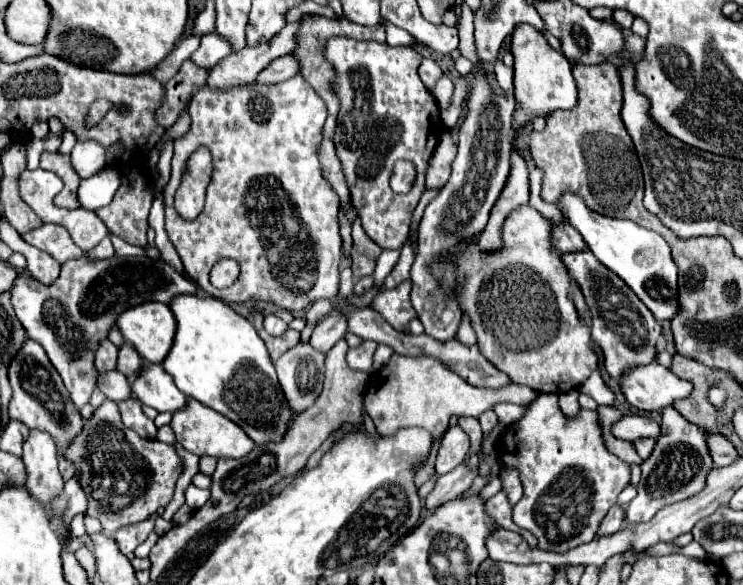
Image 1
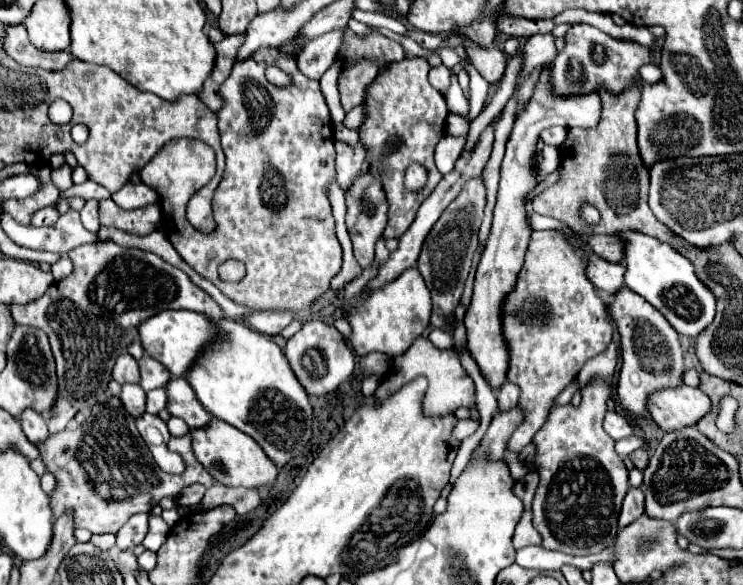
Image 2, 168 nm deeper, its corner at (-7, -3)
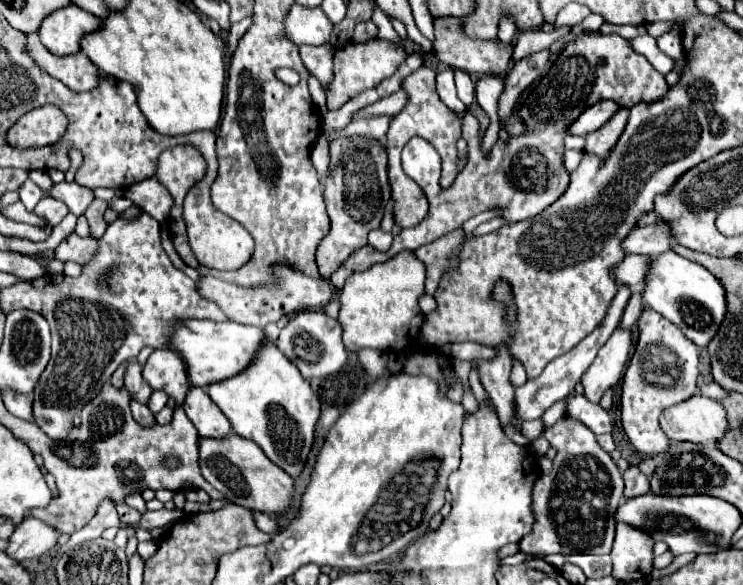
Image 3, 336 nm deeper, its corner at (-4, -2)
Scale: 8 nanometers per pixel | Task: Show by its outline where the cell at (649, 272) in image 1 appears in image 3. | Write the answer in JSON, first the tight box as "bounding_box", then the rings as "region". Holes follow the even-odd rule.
{"bounding_box":[644,252,726,348],"region":[[[664,252],[652,258],[650,272],[646,274],[644,286],[644,302],[666,320],[676,324],[682,334],[692,340],[696,346],[706,348],[708,342],[720,330],[720,322],[724,322],[726,292],[716,276],[712,276],[704,266],[690,262],[676,252]]]}

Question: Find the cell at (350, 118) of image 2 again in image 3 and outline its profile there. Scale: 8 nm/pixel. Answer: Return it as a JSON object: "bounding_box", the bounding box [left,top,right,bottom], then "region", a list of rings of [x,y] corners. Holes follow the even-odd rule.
{"bounding_box":[354,90,408,118],"region":[[[398,90],[378,102],[374,102],[372,106],[364,108],[364,110],[358,110],[354,118],[368,118],[368,116],[380,116],[380,114],[386,114],[386,116],[396,116],[404,106],[408,104],[408,94],[404,94],[404,90]]]}

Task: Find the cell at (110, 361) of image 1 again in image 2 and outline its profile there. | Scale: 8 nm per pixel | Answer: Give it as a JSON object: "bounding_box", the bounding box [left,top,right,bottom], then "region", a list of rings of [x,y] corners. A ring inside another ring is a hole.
{"bounding_box":[113,353,139,383],"region":[[[123,353],[119,355],[115,367],[113,367],[113,379],[117,383],[137,383],[139,381],[139,367],[137,367],[137,361],[129,355],[129,353]]]}

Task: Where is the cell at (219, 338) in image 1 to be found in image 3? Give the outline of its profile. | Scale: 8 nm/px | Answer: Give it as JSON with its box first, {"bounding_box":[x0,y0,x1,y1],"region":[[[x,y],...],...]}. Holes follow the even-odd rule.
{"bounding_box":[208,346,320,478],"region":[[[262,346],[256,360],[228,382],[208,386],[208,396],[220,406],[234,434],[254,440],[264,454],[292,478],[298,478],[314,444],[320,400],[300,370],[274,346]]]}

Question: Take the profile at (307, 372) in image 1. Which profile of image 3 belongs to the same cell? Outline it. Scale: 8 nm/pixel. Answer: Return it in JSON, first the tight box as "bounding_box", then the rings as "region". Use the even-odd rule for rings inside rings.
{"bounding_box":[276,310,346,378],"region":[[[304,310],[290,318],[288,326],[280,332],[276,346],[280,352],[300,370],[300,374],[310,378],[326,378],[338,374],[346,364],[346,348],[342,344],[342,326],[336,318],[330,318],[324,310]]]}

